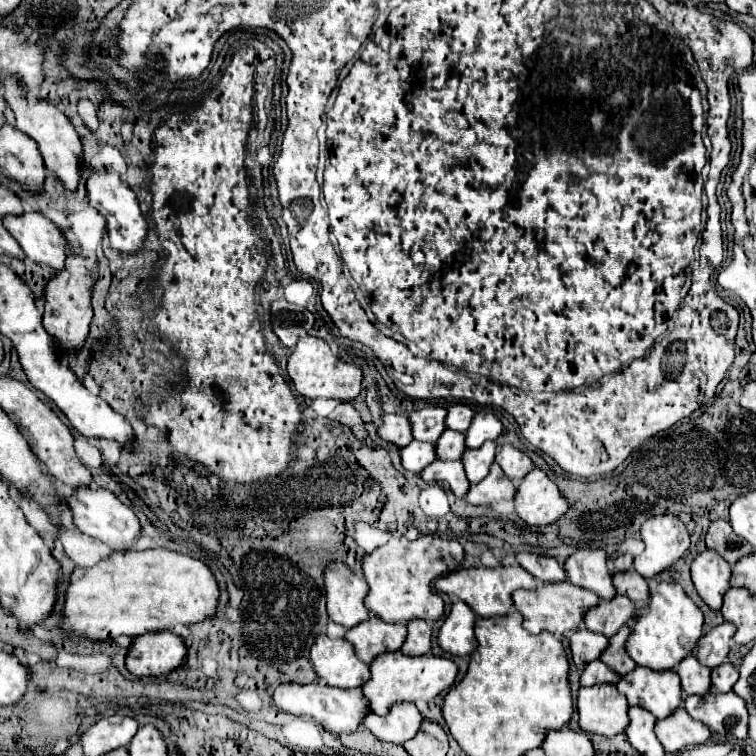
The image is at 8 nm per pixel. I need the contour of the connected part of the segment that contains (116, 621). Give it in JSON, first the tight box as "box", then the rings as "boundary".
{"box":[65,548,219,640],"boundary":[[[153,548],[143,552],[113,552],[91,568],[77,568],[71,576],[65,602],[65,628],[77,630],[93,640],[109,640],[115,636],[141,636],[147,632],[171,632],[175,626],[189,626],[213,618],[219,602],[219,584],[207,564],[197,558]]]}

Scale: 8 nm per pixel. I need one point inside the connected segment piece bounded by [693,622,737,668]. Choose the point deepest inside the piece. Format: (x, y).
(712, 650)

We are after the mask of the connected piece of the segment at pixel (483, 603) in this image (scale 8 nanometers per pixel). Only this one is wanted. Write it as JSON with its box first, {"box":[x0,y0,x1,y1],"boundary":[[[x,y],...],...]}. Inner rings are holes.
{"box":[435,566,539,618],"boundary":[[[497,566],[497,568],[469,568],[469,570],[457,570],[447,576],[441,576],[435,584],[437,592],[443,592],[447,596],[455,596],[469,604],[477,616],[489,618],[489,616],[505,616],[513,608],[513,592],[523,590],[537,590],[539,582],[533,578],[527,570],[521,566]]]}

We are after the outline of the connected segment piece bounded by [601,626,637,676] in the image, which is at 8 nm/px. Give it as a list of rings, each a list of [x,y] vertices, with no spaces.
[[[623,626],[613,638],[609,638],[609,648],[601,654],[601,660],[613,668],[615,672],[619,672],[621,676],[631,672],[637,664],[633,662],[633,658],[629,658],[627,650],[625,650],[625,642],[631,634],[631,626]]]

